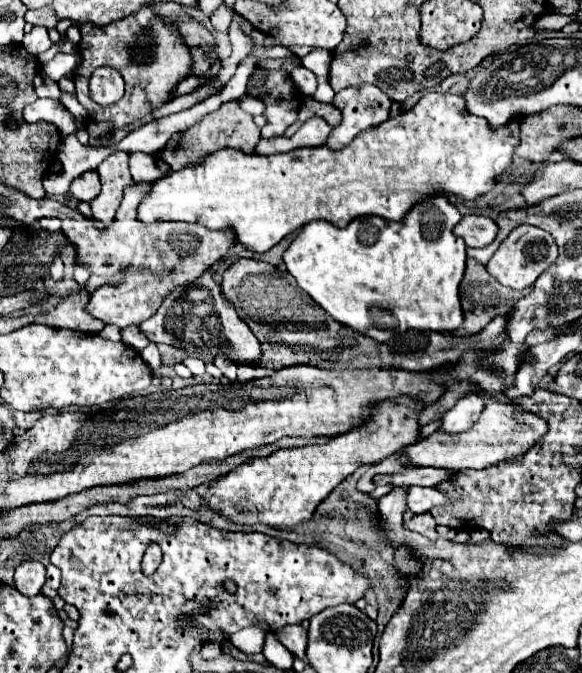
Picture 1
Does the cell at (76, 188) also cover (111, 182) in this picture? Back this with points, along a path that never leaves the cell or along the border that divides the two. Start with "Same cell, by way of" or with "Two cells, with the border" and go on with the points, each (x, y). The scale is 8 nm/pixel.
Two cells, with the border (90, 203), (92, 202), (92, 200), (94, 200), (94, 198), (97, 198), (101, 192), (101, 180), (98, 172), (96, 172), (96, 169)

